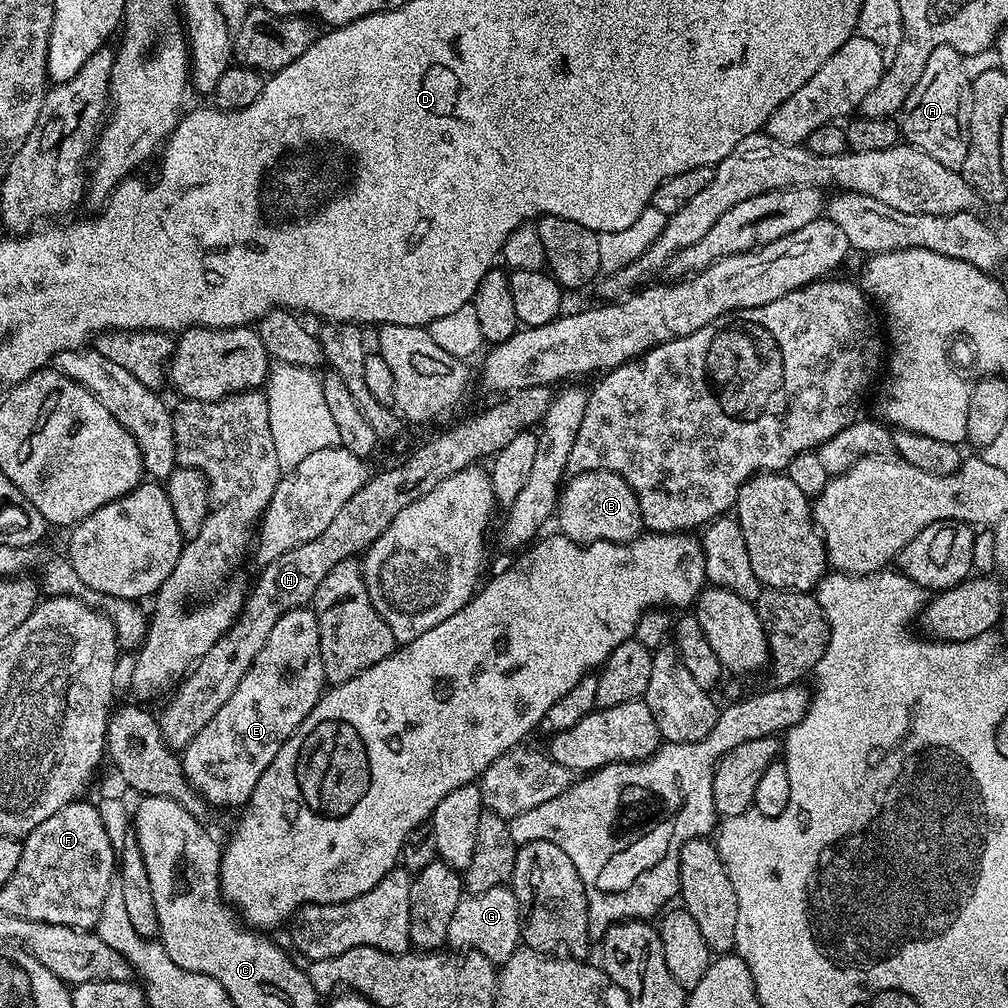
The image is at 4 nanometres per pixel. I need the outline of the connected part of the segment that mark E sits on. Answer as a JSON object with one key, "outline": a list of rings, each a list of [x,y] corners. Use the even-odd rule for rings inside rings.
{"outline":[[[305,606],[282,614],[250,670],[234,694],[226,698],[226,706],[182,750],[184,773],[193,790],[211,807],[243,809],[258,786],[258,778],[274,762],[284,741],[314,710],[325,688],[315,611]]]}

